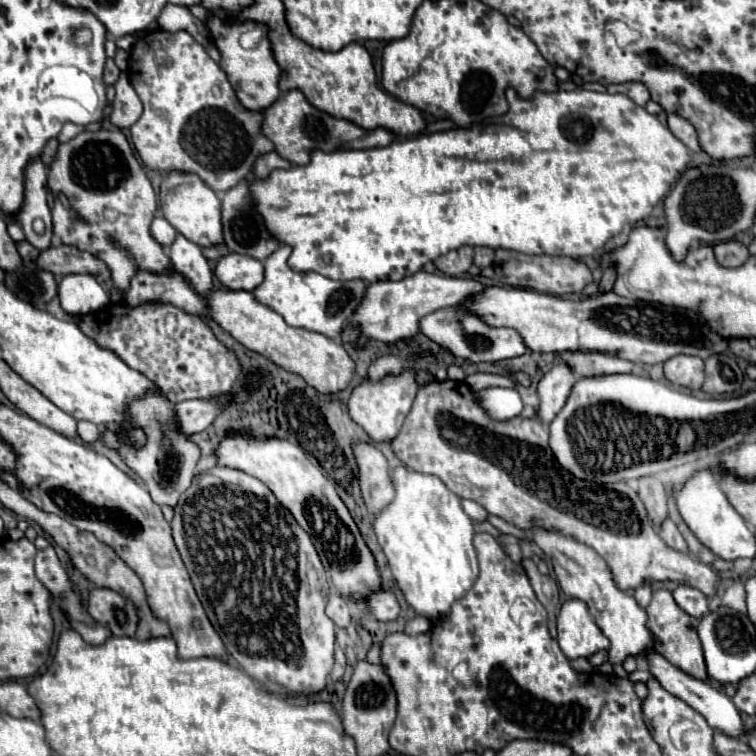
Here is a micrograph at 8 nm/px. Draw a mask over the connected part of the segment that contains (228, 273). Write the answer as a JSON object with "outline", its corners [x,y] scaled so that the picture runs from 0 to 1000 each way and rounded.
{"outline":[[[310,333],[288,344],[283,362],[294,373],[294,378],[307,386],[312,384],[331,386],[349,370],[349,354],[344,344],[336,344],[331,339],[317,339]]]}

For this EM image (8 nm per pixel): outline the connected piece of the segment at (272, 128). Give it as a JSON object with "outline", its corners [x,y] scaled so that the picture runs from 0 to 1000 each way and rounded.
{"outline":[[[381,119],[373,124],[360,140],[347,146],[349,161],[347,161],[347,175],[354,185],[360,185],[362,198],[368,206],[386,217],[407,217],[410,198],[487,198],[487,196],[500,196],[500,193],[513,193],[524,180],[513,172],[481,172],[460,159],[447,159],[431,148],[423,148],[415,143],[397,119]]]}

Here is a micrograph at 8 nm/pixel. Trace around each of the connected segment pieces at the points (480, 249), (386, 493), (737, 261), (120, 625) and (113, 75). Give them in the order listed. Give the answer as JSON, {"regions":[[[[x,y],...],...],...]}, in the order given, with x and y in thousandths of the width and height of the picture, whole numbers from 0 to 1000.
{"regions":[[[[630,325],[627,328],[627,349],[632,354],[648,352],[651,344],[653,344],[653,331],[651,328],[643,328],[643,325]]],[[[471,587],[468,603],[476,619],[476,646],[489,680],[500,683],[521,661],[519,630],[511,606],[492,587]]],[[[960,317],[960,320],[947,323],[944,336],[955,352],[966,352],[966,354],[981,352],[992,339],[989,328],[979,317]]],[[[122,778],[116,791],[119,815],[143,828],[151,841],[177,841],[183,828],[183,804],[146,778]]],[[[140,79],[140,90],[138,90],[138,108],[140,111],[153,111],[153,106],[159,103],[159,93],[156,87],[151,85],[151,79]]]]}

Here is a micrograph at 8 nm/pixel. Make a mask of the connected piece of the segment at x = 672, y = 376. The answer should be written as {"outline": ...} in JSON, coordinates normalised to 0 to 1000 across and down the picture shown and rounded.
{"outline":[[[892,471],[878,479],[878,497],[889,508],[923,516],[931,505],[931,476],[923,471]]]}

